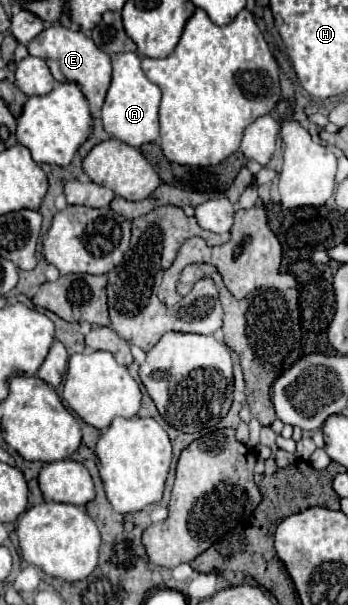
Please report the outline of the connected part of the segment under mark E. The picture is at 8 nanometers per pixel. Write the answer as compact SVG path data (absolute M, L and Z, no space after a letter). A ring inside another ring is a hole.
M54 24L50 28L44 28L34 40L28 44L28 52L32 56L44 58L52 76L58 82L74 82L80 86L82 94L86 96L90 104L90 112L96 116L104 104L108 86L110 86L110 76L112 76L112 66L110 66L110 56L102 54L98 46L94 46L92 38L88 38L80 30L70 30L60 24Z

